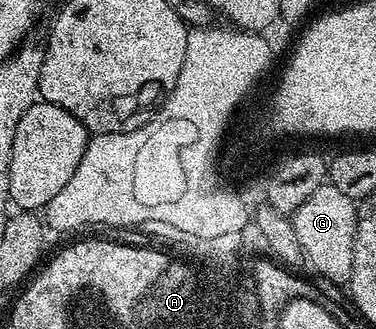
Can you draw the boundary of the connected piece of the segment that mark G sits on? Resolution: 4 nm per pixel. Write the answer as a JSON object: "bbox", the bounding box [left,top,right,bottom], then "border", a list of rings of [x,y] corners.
{"bbox":[290,182,357,285],"border":[[[325,182],[298,206],[290,219],[298,242],[302,242],[305,261],[332,284],[347,285],[354,266],[354,234],[356,233],[357,201],[346,198],[333,184]]]}

